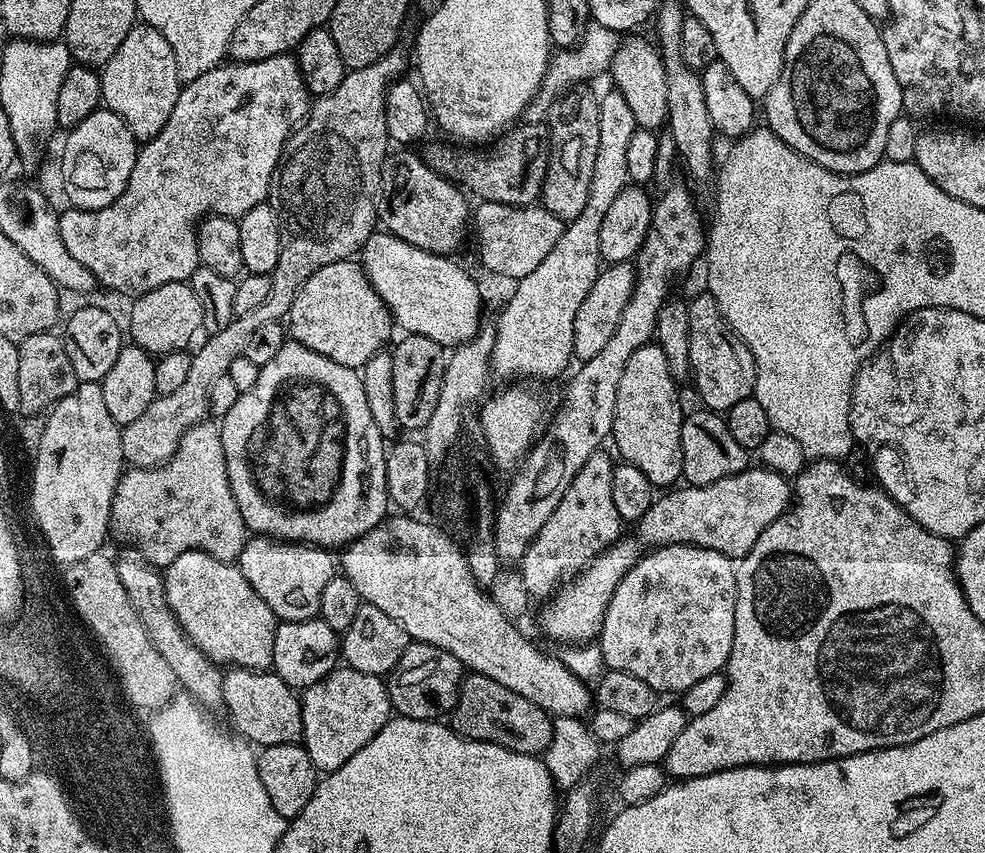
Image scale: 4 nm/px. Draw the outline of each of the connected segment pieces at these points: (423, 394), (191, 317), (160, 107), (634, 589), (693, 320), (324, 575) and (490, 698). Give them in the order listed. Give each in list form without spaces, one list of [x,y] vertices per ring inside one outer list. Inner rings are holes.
[[[411,334],[401,335],[401,340],[395,341],[396,348],[391,349],[394,362],[394,410],[396,421],[401,429],[416,428],[422,430],[426,422],[430,422],[430,414],[434,414],[434,406],[438,406],[438,394],[442,394],[442,378],[446,363],[445,349],[438,343],[425,336]]]
[[[179,280],[178,282],[166,282],[166,286],[158,286],[158,290],[150,290],[146,294],[137,296],[133,302],[131,311],[131,323],[127,328],[127,335],[132,335],[131,343],[137,348],[146,350],[153,357],[159,358],[168,352],[183,352],[189,346],[188,343],[196,336],[196,331],[201,331],[204,319],[202,318],[202,306],[194,295],[191,283]]]
[[[133,25],[100,73],[103,105],[122,117],[137,141],[147,142],[156,137],[170,118],[182,87],[174,50],[166,38],[148,25]]]
[[[666,544],[653,547],[645,551],[640,561],[618,582],[618,590],[614,590],[614,598],[610,598],[610,606],[604,615],[604,621],[600,627],[598,645],[605,665],[611,671],[634,674],[634,678],[642,678],[646,686],[650,686],[658,694],[664,692],[677,692],[683,694],[688,691],[694,682],[702,682],[709,674],[721,671],[727,665],[730,658],[730,650],[734,646],[734,602],[736,601],[736,564],[733,557],[724,556],[718,550],[699,548],[693,544]]]
[[[700,290],[693,300],[687,301],[690,314],[690,380],[696,383],[696,392],[705,409],[709,412],[726,414],[730,406],[742,402],[742,398],[753,395],[756,390],[756,363],[742,338],[726,322],[722,310],[718,310],[718,302],[707,290]]]
[[[253,535],[242,546],[238,566],[254,586],[254,592],[266,606],[270,606],[277,621],[302,622],[320,615],[322,590],[330,578],[338,575],[338,556],[335,551],[307,542],[277,542],[267,536]]]
[[[477,672],[465,675],[461,680],[458,702],[450,713],[450,727],[460,736],[467,736],[469,740],[489,740],[491,744],[501,744],[511,752],[527,756],[540,756],[546,752],[551,744],[552,724],[553,717],[534,706],[530,698],[522,698],[522,694],[514,694],[514,690],[502,686],[502,682],[494,682],[494,678],[486,678]]]

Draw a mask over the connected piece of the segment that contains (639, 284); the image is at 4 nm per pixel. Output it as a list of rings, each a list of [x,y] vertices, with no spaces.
[[[672,182],[667,185],[664,197],[655,201],[652,209],[652,229],[646,242],[640,247],[640,255],[634,261],[636,286],[632,298],[622,312],[618,330],[614,330],[610,342],[603,350],[598,350],[594,358],[583,361],[580,369],[572,376],[568,389],[564,392],[564,405],[560,413],[551,417],[546,431],[528,449],[528,455],[520,461],[511,473],[508,493],[504,501],[499,501],[495,509],[496,525],[492,527],[492,537],[496,547],[496,557],[501,565],[519,565],[526,554],[530,542],[550,522],[550,514],[558,506],[562,494],[574,482],[578,470],[586,466],[590,454],[601,451],[603,440],[612,435],[614,422],[614,402],[618,402],[618,382],[622,382],[622,370],[630,362],[630,354],[643,344],[649,343],[656,335],[656,323],[662,306],[670,298],[668,292],[679,276],[684,276],[696,264],[696,259],[706,252],[706,220],[696,209],[696,200],[684,184]]]

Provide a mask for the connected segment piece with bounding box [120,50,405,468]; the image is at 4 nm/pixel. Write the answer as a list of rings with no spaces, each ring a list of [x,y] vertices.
[[[393,50],[370,66],[345,71],[342,82],[334,91],[311,101],[307,119],[293,131],[284,144],[284,155],[280,158],[280,165],[274,170],[272,185],[268,191],[266,202],[272,207],[280,223],[282,250],[278,254],[278,266],[274,266],[270,274],[272,281],[266,299],[255,310],[241,316],[233,316],[230,323],[211,333],[207,337],[209,340],[197,352],[191,353],[190,378],[186,378],[186,382],[182,382],[182,386],[174,390],[174,394],[157,396],[150,402],[150,406],[146,406],[146,411],[139,418],[134,418],[134,422],[121,427],[125,465],[134,468],[157,468],[159,464],[169,460],[178,450],[180,440],[190,425],[197,424],[209,415],[210,386],[214,386],[215,379],[228,374],[230,362],[244,354],[246,345],[250,343],[250,337],[258,331],[258,326],[262,326],[262,322],[283,321],[294,306],[298,290],[302,290],[302,286],[312,275],[322,270],[322,266],[330,266],[330,262],[353,259],[372,237],[378,224],[376,201],[380,195],[380,170],[390,152],[390,137],[386,126],[386,94],[393,80],[404,75],[404,56],[400,50]]]

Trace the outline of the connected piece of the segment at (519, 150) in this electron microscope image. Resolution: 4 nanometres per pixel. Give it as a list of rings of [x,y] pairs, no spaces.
[[[517,123],[499,141],[501,144],[497,152],[469,150],[452,142],[444,142],[448,144],[425,143],[422,155],[425,162],[439,176],[463,186],[473,197],[480,196],[476,198],[481,201],[489,200],[516,207],[535,205],[541,199],[544,190],[550,161],[554,156],[554,145],[550,139],[549,129],[545,125],[543,128],[540,124],[524,123]]]

